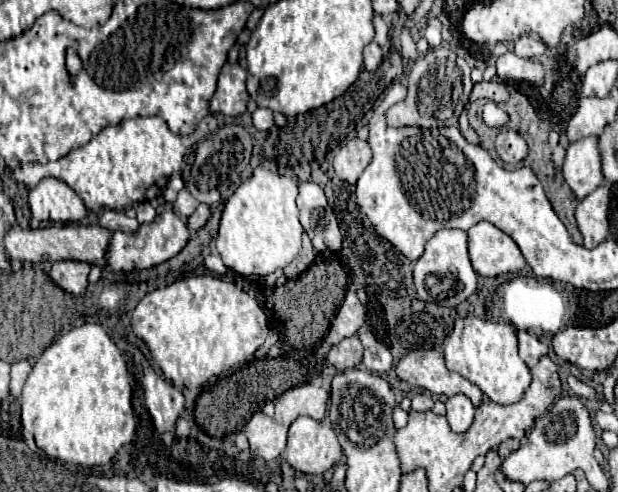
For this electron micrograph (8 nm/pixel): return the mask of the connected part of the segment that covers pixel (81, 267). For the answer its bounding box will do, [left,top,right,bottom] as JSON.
[50,261,90,297]

